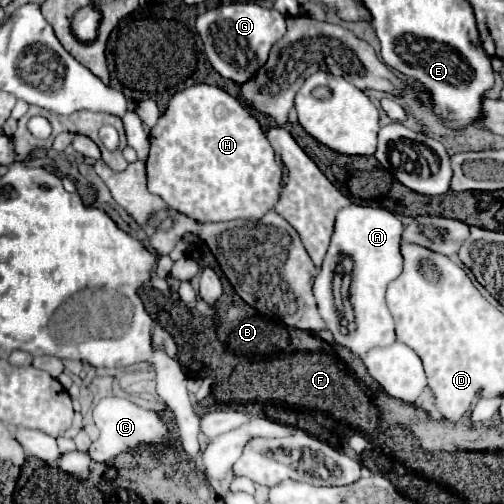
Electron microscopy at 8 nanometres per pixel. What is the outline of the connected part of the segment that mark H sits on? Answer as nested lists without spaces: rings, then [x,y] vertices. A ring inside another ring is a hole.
[[[194,84],[176,92],[166,112],[150,130],[150,154],[146,160],[148,190],[164,198],[164,202],[198,222],[222,220],[258,220],[274,210],[282,194],[282,166],[276,162],[274,150],[250,110],[234,96],[218,86]]]

